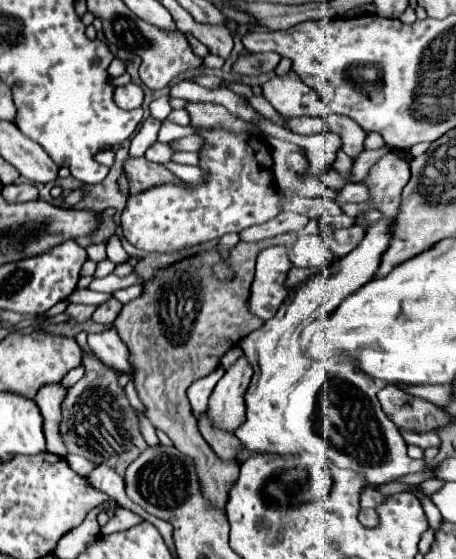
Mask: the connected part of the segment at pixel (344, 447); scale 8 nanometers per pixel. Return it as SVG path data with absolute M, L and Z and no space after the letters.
M389 218L369 226L359 248L343 256L331 268L324 266L324 272L293 286L277 314L239 342L247 360L255 366L253 380L245 392L245 422L235 430L235 436L247 448L247 452L239 454L241 462L255 450L269 454L305 452L305 416L309 416L313 430L329 444L331 462L357 472L369 484L383 484L409 472L427 470L423 460L411 460L407 456L407 442L381 410L377 392L387 382L367 378L367 374L351 362L335 362L334 358L333 362L329 358L307 360L300 343L305 340L309 344L317 322L373 278L379 258L389 244L389 230Z

